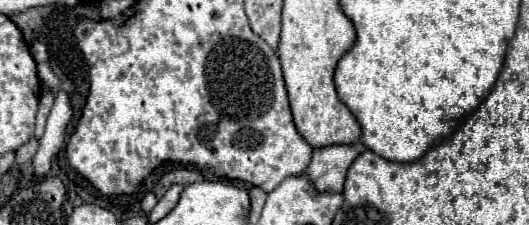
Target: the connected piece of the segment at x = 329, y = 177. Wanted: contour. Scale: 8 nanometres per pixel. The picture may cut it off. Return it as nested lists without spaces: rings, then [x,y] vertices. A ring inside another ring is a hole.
[[[335,144],[317,148],[307,168],[307,178],[319,192],[341,192],[351,162],[365,150],[363,144]]]

